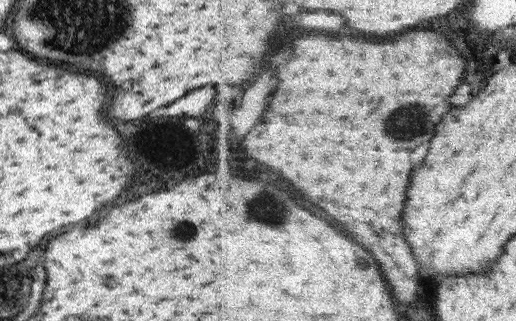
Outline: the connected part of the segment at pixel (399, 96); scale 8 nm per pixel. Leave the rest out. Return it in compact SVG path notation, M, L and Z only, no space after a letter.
M412 31L390 41L304 37L294 41L294 55L278 69L280 87L272 99L272 111L244 139L250 157L282 171L316 205L342 221L342 229L356 241L362 235L362 245L378 257L400 303L416 299L420 277L420 265L404 237L402 221L414 171L412 151L430 141L436 125L452 111L448 99L462 83L464 73L466 59L446 35L436 31Z

